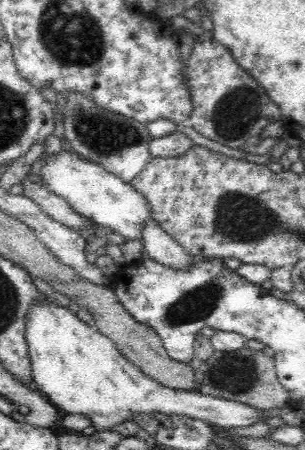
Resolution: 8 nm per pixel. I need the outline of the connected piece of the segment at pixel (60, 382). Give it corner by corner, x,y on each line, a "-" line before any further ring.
48,299
27,309
25,340
32,365
33,388
64,415
86,415
96,430
110,432
111,428
123,422
132,422
132,413
186,415
200,419
210,427
225,430
250,427
267,419
264,413
240,401
228,401
194,391
172,390
156,383
126,360
110,338
56,301

